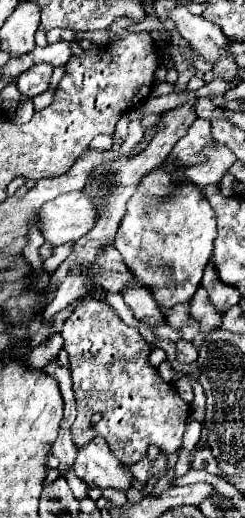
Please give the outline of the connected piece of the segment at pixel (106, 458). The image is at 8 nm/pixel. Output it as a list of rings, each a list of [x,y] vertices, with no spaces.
[[[95,436],[95,440],[77,448],[73,470],[83,482],[87,482],[87,486],[127,490],[133,480],[131,472],[127,472],[123,464],[111,456],[107,442],[101,436]]]

